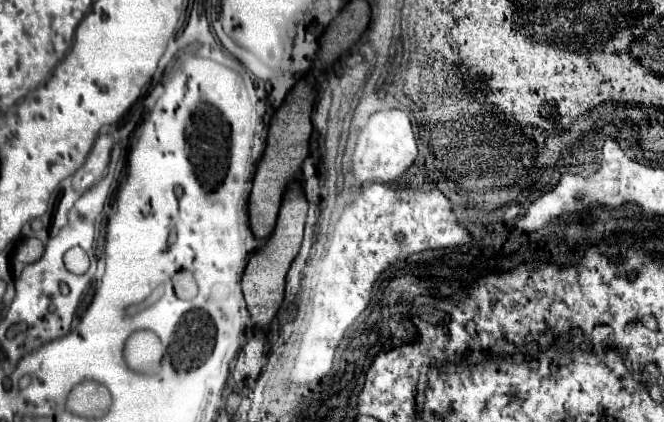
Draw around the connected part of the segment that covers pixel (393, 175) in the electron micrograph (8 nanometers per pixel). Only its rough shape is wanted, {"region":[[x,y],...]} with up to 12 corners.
{"region":[[407,113],[371,115],[359,131],[357,183],[397,183],[417,143]]}

